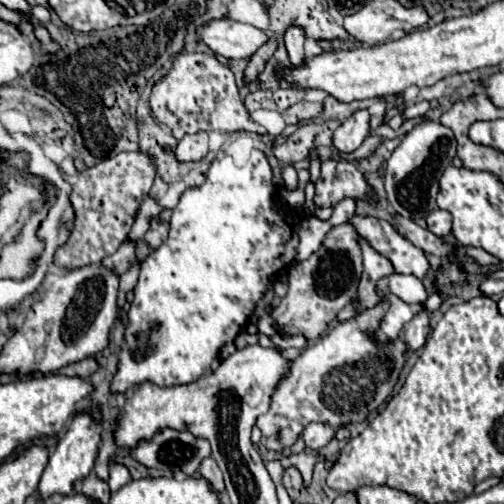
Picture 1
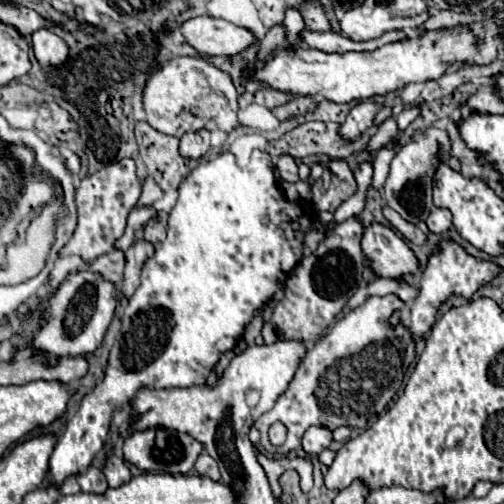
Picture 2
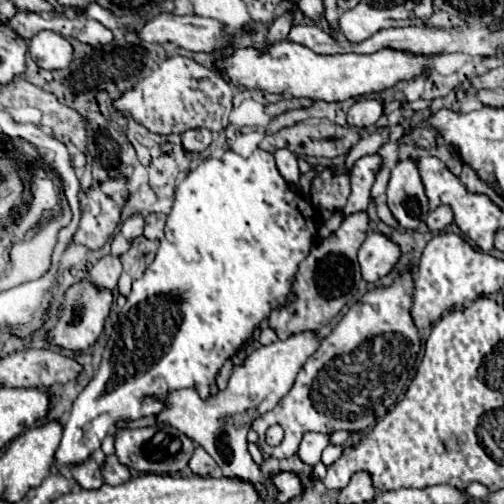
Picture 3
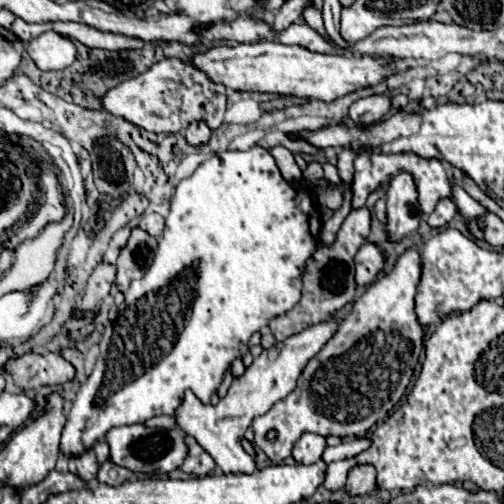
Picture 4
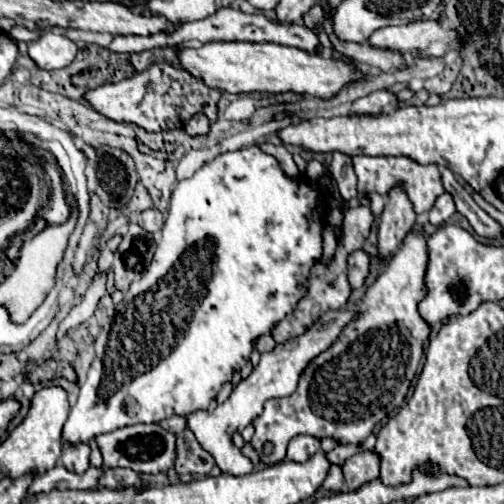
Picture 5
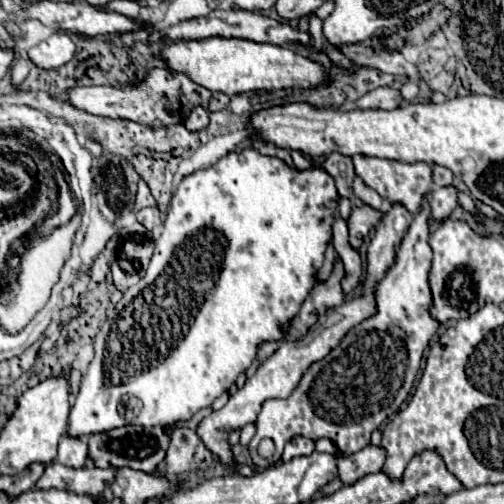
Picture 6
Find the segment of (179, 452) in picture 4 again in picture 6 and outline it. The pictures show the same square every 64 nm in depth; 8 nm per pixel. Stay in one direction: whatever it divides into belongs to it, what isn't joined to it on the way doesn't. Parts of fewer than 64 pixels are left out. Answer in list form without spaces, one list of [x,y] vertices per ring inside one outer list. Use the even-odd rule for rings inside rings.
[[[132,424],[114,428],[110,432],[92,434],[90,442],[88,442],[90,456],[96,460],[96,466],[100,466],[100,468],[128,466],[132,470],[142,470],[142,472],[154,472],[160,464],[164,464],[168,446],[170,446],[170,436],[162,426],[144,428],[144,426],[132,426]]]

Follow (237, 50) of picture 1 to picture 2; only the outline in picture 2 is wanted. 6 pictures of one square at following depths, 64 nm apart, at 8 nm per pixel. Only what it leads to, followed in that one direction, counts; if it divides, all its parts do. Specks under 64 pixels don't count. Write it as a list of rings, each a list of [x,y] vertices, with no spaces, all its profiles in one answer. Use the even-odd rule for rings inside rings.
[[[212,16],[188,20],[180,32],[190,46],[208,56],[236,56],[258,40],[252,30]]]

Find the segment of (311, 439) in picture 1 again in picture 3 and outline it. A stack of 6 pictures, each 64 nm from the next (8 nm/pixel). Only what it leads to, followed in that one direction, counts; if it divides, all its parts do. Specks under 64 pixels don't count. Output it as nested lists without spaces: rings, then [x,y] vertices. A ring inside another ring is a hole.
[[[306,432],[298,450],[298,456],[306,462],[306,464],[316,464],[320,460],[322,450],[330,444],[330,436],[328,434],[320,434],[320,432]]]

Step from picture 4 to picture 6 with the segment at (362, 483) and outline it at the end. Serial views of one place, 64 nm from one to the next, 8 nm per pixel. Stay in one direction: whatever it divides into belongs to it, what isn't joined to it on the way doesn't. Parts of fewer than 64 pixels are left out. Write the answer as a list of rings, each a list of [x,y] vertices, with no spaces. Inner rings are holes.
[[[366,446],[356,454],[338,458],[338,476],[344,484],[354,484],[368,474],[382,470],[384,450],[380,446]]]

